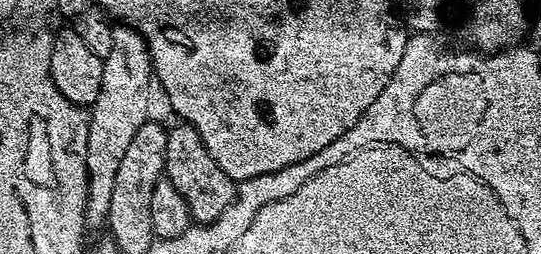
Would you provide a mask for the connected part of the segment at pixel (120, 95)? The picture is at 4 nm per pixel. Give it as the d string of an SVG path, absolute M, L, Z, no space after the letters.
M118 25L114 27L114 32L112 33L112 53L108 53L108 57L102 61L102 68L104 69L104 77L100 77L100 97L96 97L96 101L92 104L92 106L89 108L88 114L90 117L90 124L88 125L88 153L86 154L86 172L90 175L88 177L88 197L86 198L86 222L89 224L91 228L94 227L102 227L103 224L106 222L106 218L108 217L108 205L110 202L112 202L112 189L116 182L116 173L120 169L120 161L124 157L124 152L128 150L128 145L132 142L132 137L136 137L136 129L140 129L140 125L144 125L150 118L150 79L152 83L152 68L150 65L150 50L148 49L148 45L146 44L146 38L142 36L141 33L139 33L138 30L136 30L134 27L128 27L125 25Z

